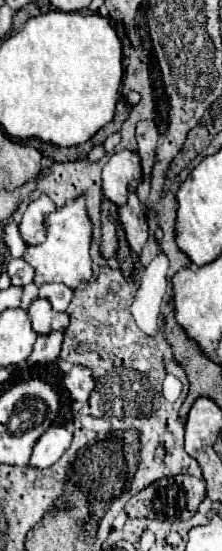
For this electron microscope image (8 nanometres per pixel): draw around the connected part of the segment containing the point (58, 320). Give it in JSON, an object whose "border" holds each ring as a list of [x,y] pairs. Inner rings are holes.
{"border":[[[38,298],[32,302],[28,316],[32,320],[32,328],[40,336],[48,336],[56,330],[64,330],[68,326],[68,314],[58,314],[52,310],[50,302],[44,298]]]}

